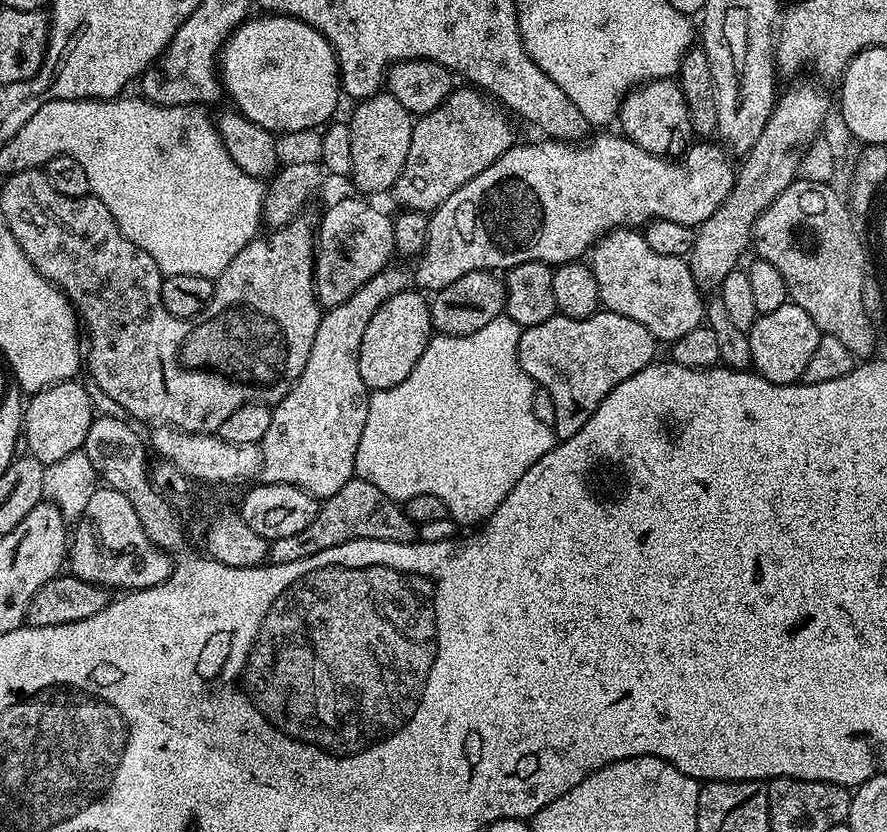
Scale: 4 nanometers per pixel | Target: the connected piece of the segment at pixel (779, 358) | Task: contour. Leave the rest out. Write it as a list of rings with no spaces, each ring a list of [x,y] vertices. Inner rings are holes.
[[[791,302],[778,306],[778,310],[759,313],[754,326],[749,328],[747,333],[752,368],[771,384],[797,383],[803,377],[814,350],[818,350],[818,342],[822,335],[814,318],[810,318],[810,314],[802,310],[802,306]]]

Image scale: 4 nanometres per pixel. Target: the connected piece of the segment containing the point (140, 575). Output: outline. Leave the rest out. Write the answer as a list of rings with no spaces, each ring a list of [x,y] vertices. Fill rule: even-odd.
[[[107,486],[97,487],[70,536],[71,575],[109,590],[135,590],[158,586],[172,575],[173,567],[173,557],[145,534],[130,498]]]

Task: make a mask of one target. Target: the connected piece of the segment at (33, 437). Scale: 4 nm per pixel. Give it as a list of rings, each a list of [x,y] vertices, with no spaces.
[[[79,379],[63,380],[40,392],[31,393],[24,405],[22,439],[28,444],[28,455],[43,464],[59,462],[66,454],[81,451],[94,419],[92,396],[79,384]]]

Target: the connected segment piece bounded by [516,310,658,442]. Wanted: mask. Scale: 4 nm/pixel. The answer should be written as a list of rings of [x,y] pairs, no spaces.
[[[601,310],[581,320],[557,314],[546,322],[538,322],[538,326],[523,329],[516,352],[520,355],[522,370],[526,370],[526,374],[539,387],[544,388],[550,398],[554,398],[554,422],[551,427],[557,441],[563,442],[574,438],[574,434],[578,434],[578,430],[590,422],[594,410],[602,406],[602,402],[619,384],[657,359],[656,347],[656,337],[650,334],[650,330],[646,330],[646,326],[642,326],[642,322],[634,322],[634,318],[622,318],[622,314]]]

